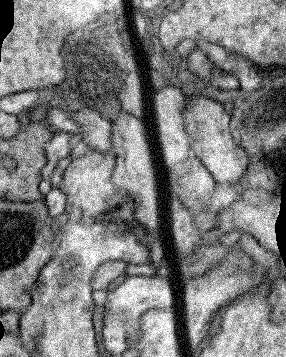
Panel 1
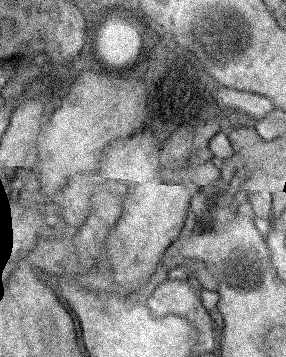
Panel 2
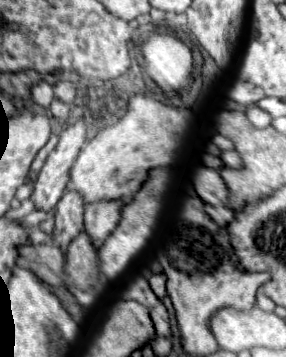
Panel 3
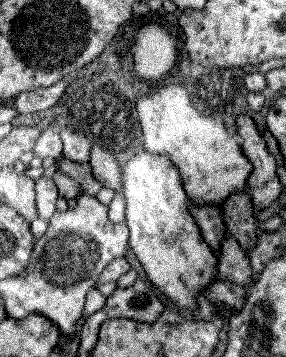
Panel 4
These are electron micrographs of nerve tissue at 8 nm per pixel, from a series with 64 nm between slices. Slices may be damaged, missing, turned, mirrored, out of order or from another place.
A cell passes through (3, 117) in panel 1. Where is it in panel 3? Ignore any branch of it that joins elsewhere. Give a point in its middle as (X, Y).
(259, 117)

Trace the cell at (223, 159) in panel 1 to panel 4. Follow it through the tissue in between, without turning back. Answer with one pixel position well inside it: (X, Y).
(264, 186)

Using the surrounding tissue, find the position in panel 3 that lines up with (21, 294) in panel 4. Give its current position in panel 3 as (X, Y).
(241, 283)

